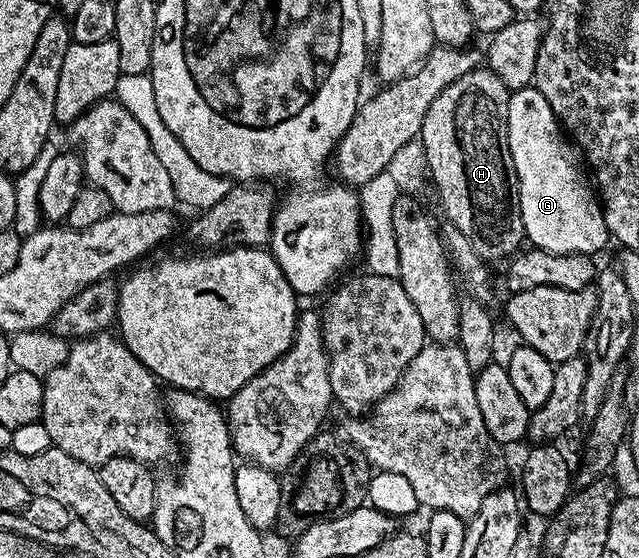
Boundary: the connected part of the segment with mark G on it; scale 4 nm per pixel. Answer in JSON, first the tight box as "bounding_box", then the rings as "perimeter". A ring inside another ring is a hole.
{"bounding_box":[507,85,609,256],"perimeter":[[[533,85],[510,92],[507,101],[507,140],[509,153],[513,157],[513,165],[519,178],[519,204],[526,242],[532,248],[558,255],[594,256],[595,251],[601,250],[606,243],[609,243],[603,208],[593,190],[592,180],[585,174],[580,156],[565,138],[553,109],[549,109],[549,101],[545,101],[545,97]]]}

